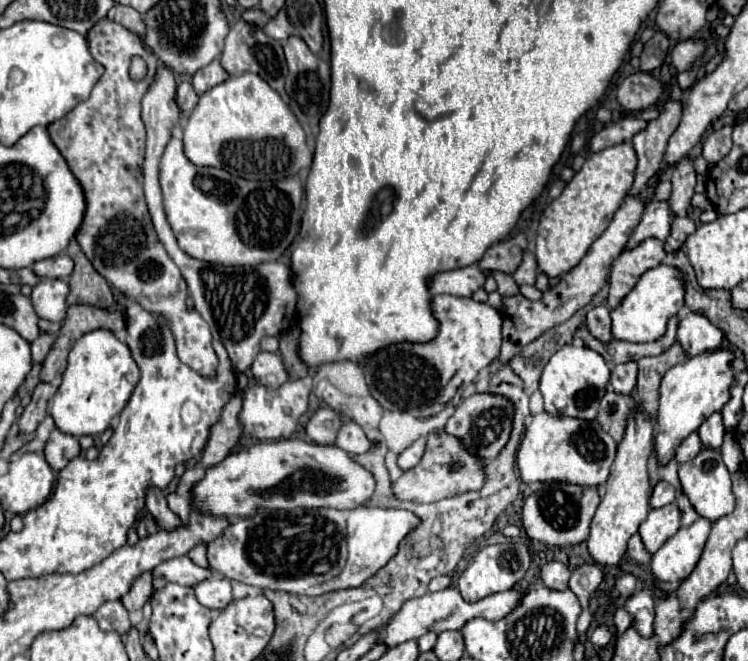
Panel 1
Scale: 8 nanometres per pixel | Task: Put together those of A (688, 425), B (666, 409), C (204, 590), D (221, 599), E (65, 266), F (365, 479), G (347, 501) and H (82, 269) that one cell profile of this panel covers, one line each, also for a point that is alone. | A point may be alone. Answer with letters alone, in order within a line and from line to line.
A B
C D
E
F G
H

